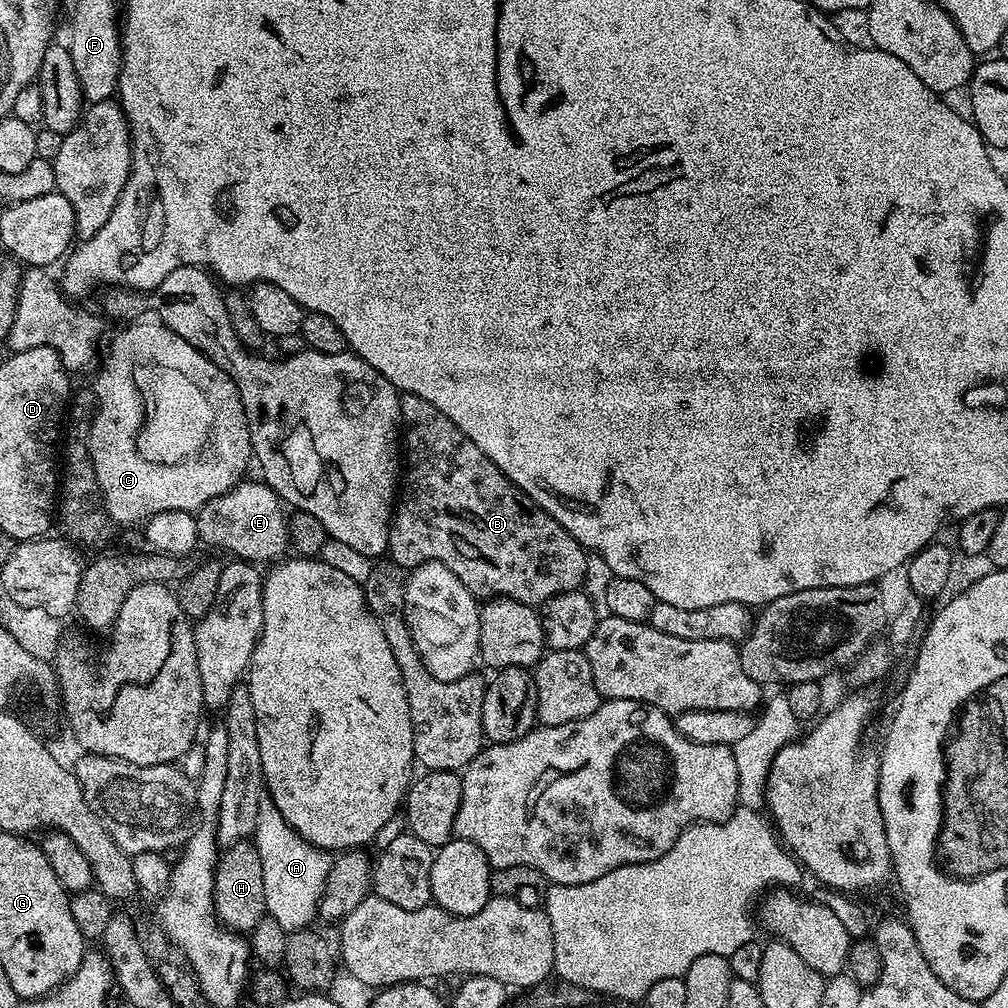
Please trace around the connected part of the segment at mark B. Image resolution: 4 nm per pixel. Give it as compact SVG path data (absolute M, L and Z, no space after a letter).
M404 394L400 397L400 418L402 444L406 449L406 467L402 472L402 483L398 488L398 503L394 508L392 529L388 535L387 555L391 563L399 564L405 570L411 570L426 562L442 562L442 566L449 568L477 598L517 600L533 606L542 606L550 598L563 592L577 591L583 585L580 583L583 582L584 575L588 572L588 559L590 559L585 548L549 512L542 510L542 506L538 506L534 498L530 498L519 486L510 482L510 478L506 478L506 474L502 474L502 470L498 470L498 466L494 466L494 462L490 462L490 458L486 458L486 454L482 454L482 450L478 450L478 446L474 446L474 442L470 442L470 438L466 438L466 434L462 434L462 430L458 430L458 426L454 426L450 418L446 418L446 414L442 414L442 410L438 410L422 398Z

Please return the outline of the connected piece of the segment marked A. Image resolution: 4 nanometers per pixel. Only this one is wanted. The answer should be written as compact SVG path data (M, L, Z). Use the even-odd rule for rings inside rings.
M262 798L258 802L254 843L262 860L267 915L272 916L287 933L309 927L313 923L312 916L314 920L320 906L332 856L325 849L315 848L309 840L301 838L286 822L286 818L282 818L271 798Z

